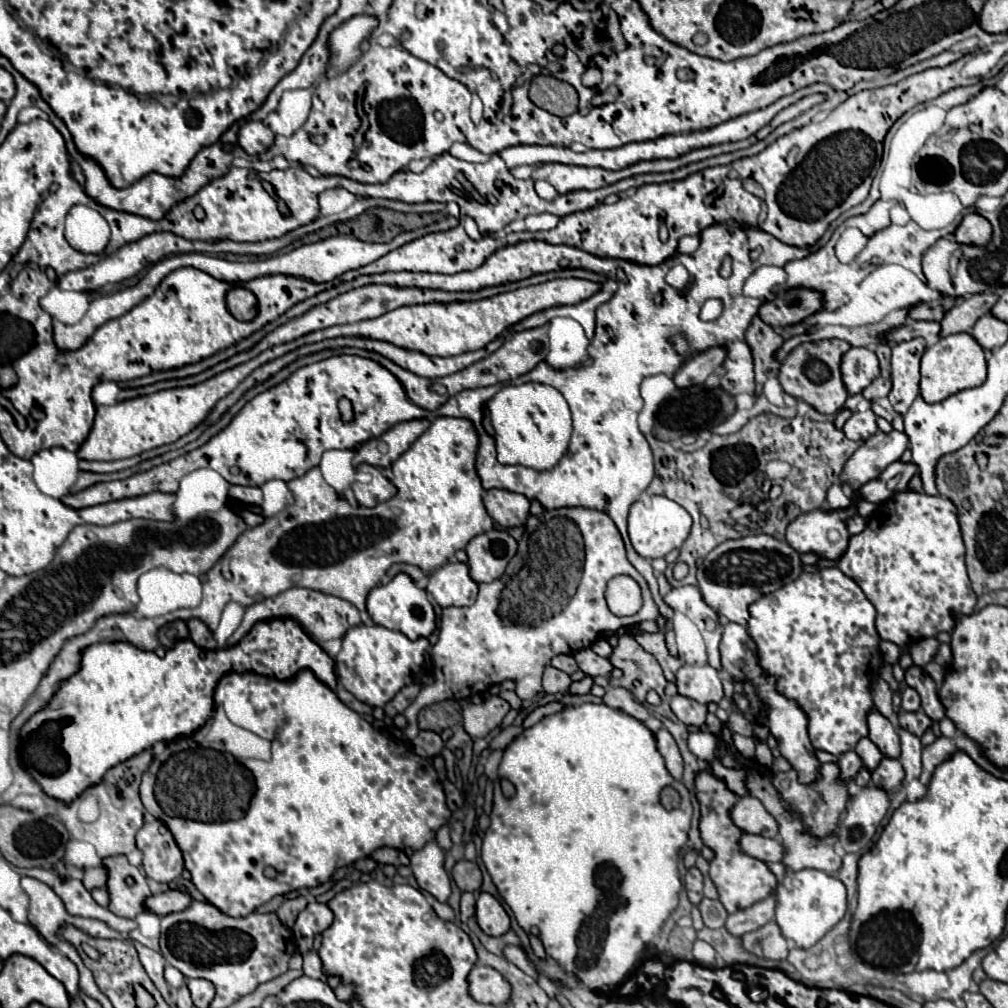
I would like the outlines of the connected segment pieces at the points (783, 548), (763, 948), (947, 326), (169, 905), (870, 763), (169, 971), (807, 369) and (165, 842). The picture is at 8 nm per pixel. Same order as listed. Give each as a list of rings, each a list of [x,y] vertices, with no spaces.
[[[747,535],[717,545],[699,567],[697,581],[699,591],[709,607],[713,607],[719,615],[725,615],[733,623],[745,625],[749,621],[751,603],[799,579],[801,573],[801,555],[787,541],[779,541],[773,535]]]
[[[767,923],[757,931],[751,931],[747,935],[741,937],[743,949],[763,957],[763,959],[773,959],[773,961],[783,961],[787,959],[787,951],[789,951],[789,943],[783,939],[779,925],[777,923]]]
[[[977,293],[965,299],[959,299],[957,305],[947,311],[947,315],[941,321],[941,335],[951,335],[951,333],[963,333],[969,331],[979,317],[989,313],[993,305],[997,303],[997,293]]]
[[[179,889],[175,891],[165,891],[165,893],[159,893],[159,895],[151,895],[151,899],[147,899],[145,907],[147,911],[151,913],[157,913],[157,915],[169,915],[169,913],[175,913],[175,911],[183,911],[191,905],[191,895],[189,893],[183,893]]]
[[[861,739],[857,743],[857,747],[855,747],[855,753],[861,757],[861,761],[865,763],[865,767],[869,771],[873,771],[879,765],[879,759],[883,757],[881,751],[879,751],[879,747],[871,739]]]
[[[167,965],[167,967],[165,967],[165,979],[167,979],[167,983],[169,983],[169,985],[173,985],[173,987],[181,987],[181,985],[183,985],[183,981],[185,981],[183,973],[181,973],[181,971],[177,971],[177,969],[175,969],[175,967],[171,967],[171,965]]]
[[[825,339],[825,341],[797,345],[785,357],[779,369],[779,381],[783,385],[783,391],[813,405],[819,413],[841,411],[845,399],[849,397],[849,391],[841,379],[841,359],[849,349],[851,345],[841,339]]]
[[[157,819],[145,823],[137,833],[137,847],[143,853],[143,869],[147,877],[159,883],[171,883],[181,877],[183,857],[171,831]]]

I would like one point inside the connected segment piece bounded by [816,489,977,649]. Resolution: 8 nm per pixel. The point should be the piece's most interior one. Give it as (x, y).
(910, 559)

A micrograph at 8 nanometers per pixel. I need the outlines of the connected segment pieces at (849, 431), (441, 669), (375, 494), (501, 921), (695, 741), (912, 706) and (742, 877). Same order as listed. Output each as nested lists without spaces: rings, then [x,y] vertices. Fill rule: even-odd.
[[[871,409],[853,413],[851,419],[843,425],[843,433],[853,441],[869,439],[871,435],[877,433],[877,415]]]
[[[569,507],[554,510],[544,510],[543,521],[548,521],[561,515],[577,523],[583,543],[585,543],[585,565],[583,565],[583,577],[579,581],[577,593],[571,597],[565,611],[555,615],[551,621],[541,625],[505,625],[501,623],[497,615],[497,603],[499,593],[503,589],[501,581],[481,583],[477,601],[469,607],[447,607],[441,615],[439,625],[439,639],[431,647],[431,659],[433,659],[433,685],[421,687],[421,693],[417,699],[407,707],[403,713],[409,721],[409,727],[405,729],[405,735],[411,739],[417,735],[417,713],[433,703],[441,703],[445,699],[465,699],[473,693],[485,693],[493,683],[503,683],[507,679],[513,679],[521,687],[521,699],[533,699],[543,687],[541,687],[541,673],[557,655],[573,655],[581,649],[589,649],[595,641],[607,639],[615,635],[621,627],[637,625],[641,621],[657,619],[659,609],[651,597],[649,585],[631,567],[623,539],[619,535],[619,529],[615,527],[613,519],[603,513],[584,507]],[[615,575],[631,575],[643,591],[643,607],[631,617],[615,617],[605,603],[605,585]]]
[[[363,463],[363,465],[359,465],[359,471],[371,473],[369,483],[355,483],[353,485],[353,495],[359,505],[375,507],[375,503],[387,501],[387,499],[391,499],[391,495],[395,495],[395,487],[391,485],[391,481],[387,477],[381,475],[381,471],[377,467]]]
[[[481,893],[477,897],[477,905],[475,905],[475,919],[479,923],[479,927],[491,935],[491,937],[501,937],[509,931],[509,915],[505,913],[505,909],[501,907],[501,903],[489,895],[489,893]]]
[[[697,729],[691,731],[689,735],[689,749],[693,751],[693,755],[697,755],[703,761],[713,761],[715,757],[715,749],[717,749],[717,737],[707,731],[707,729]]]
[[[903,687],[901,691],[901,707],[905,711],[917,711],[921,707],[921,699],[919,699],[919,693],[911,687]]]
[[[703,769],[695,775],[695,797],[701,807],[701,819],[699,819],[701,841],[715,853],[709,875],[717,887],[719,901],[723,903],[727,913],[747,909],[753,903],[767,899],[777,887],[777,877],[771,873],[771,869],[763,861],[741,851],[739,841],[743,837],[743,831],[731,819],[731,809],[737,803],[737,795],[725,785],[723,779],[715,777],[711,769]]]

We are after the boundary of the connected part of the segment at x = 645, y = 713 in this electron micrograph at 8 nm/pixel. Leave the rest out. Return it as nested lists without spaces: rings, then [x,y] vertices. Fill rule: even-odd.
[[[609,687],[603,695],[603,703],[611,709],[619,709],[619,711],[635,717],[637,721],[645,721],[651,715],[651,711],[645,705],[637,703],[635,697],[627,689],[621,689],[621,687]]]

